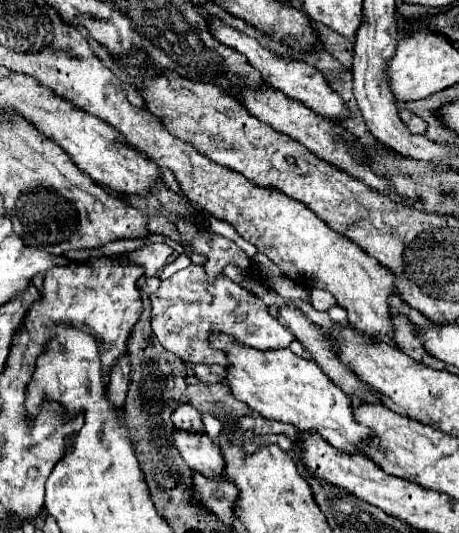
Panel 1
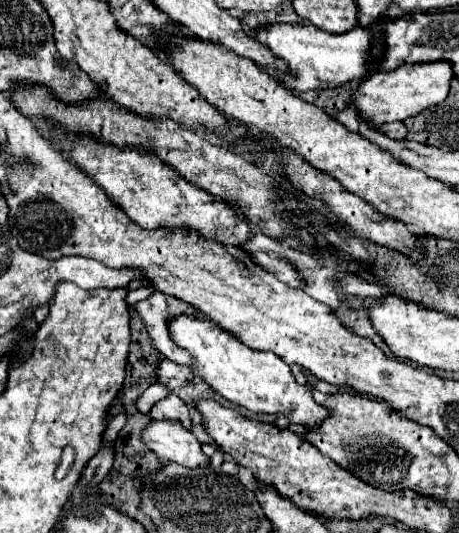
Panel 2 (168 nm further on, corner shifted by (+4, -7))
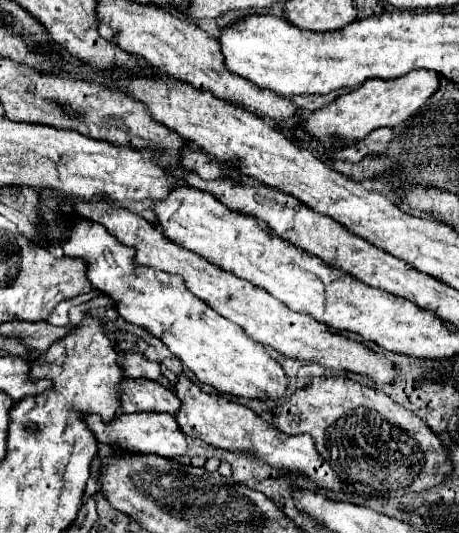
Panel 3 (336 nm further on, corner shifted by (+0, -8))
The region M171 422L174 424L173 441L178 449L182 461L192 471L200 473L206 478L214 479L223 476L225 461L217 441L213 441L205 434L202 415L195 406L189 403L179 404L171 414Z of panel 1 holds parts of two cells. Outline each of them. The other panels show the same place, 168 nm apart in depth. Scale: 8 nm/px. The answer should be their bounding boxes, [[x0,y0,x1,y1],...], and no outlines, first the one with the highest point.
[[171,403,203,433],[173,429,225,479]]

